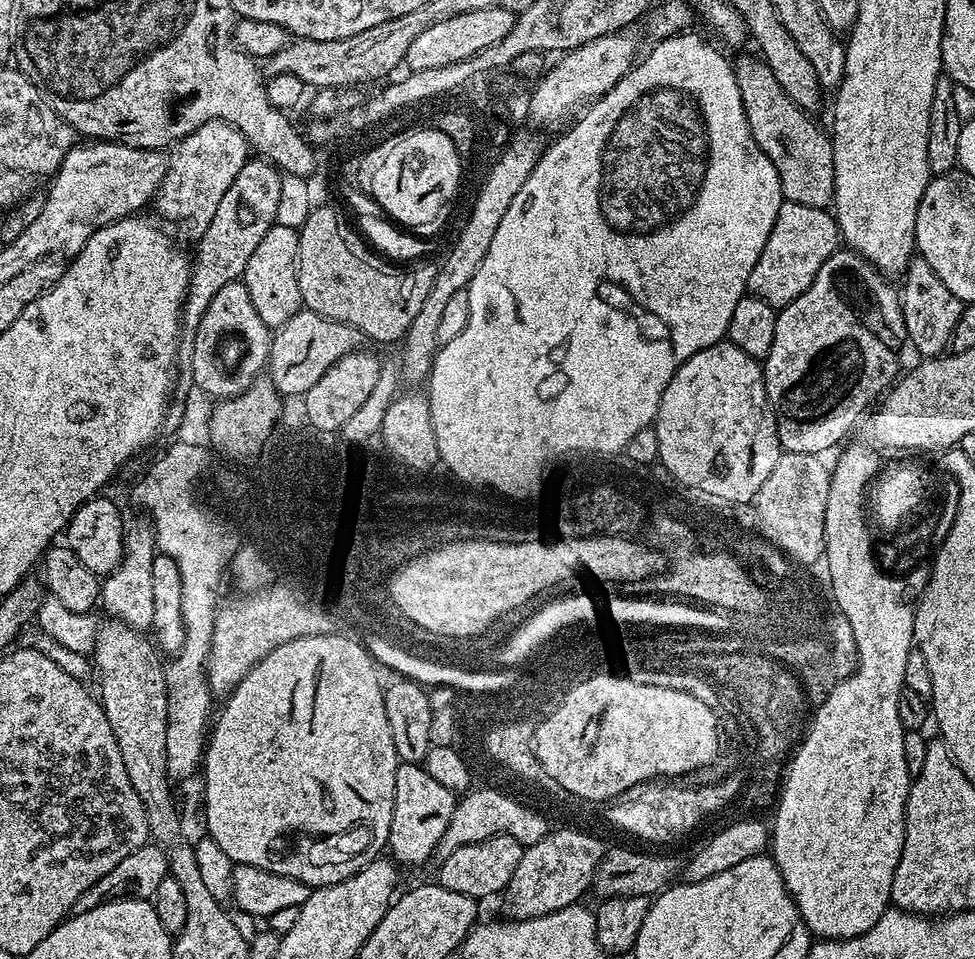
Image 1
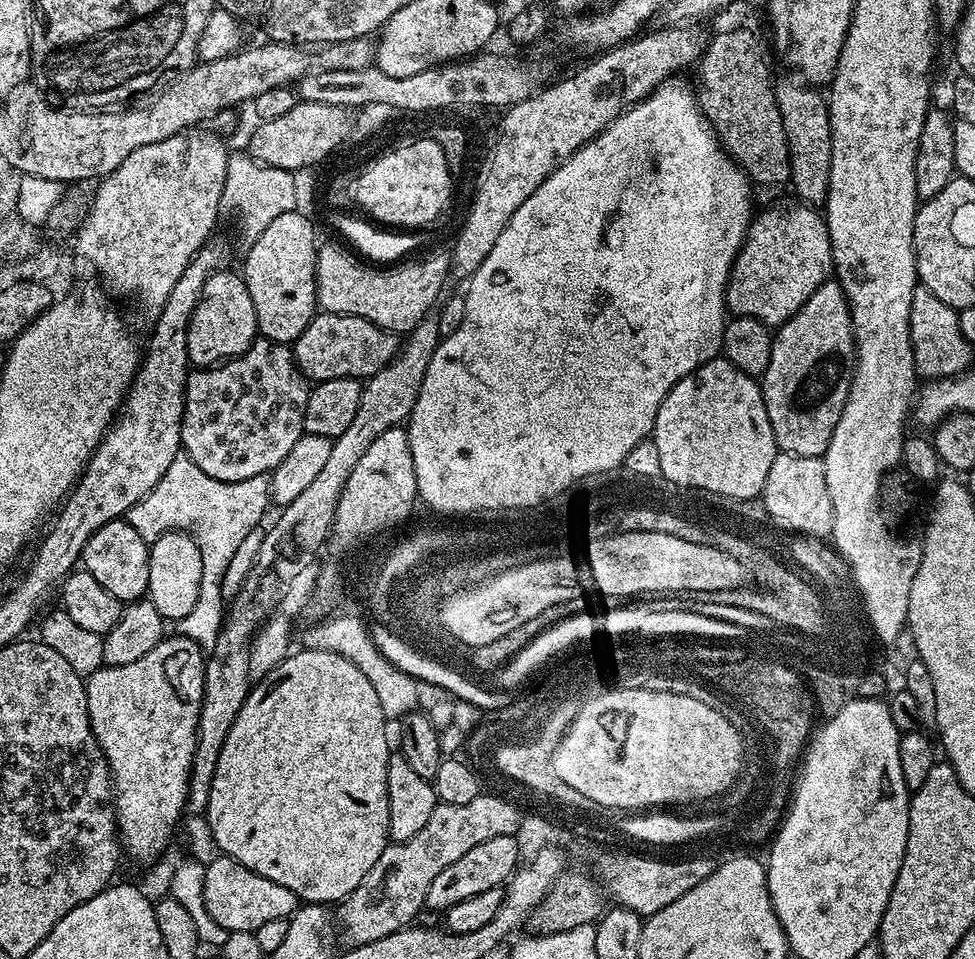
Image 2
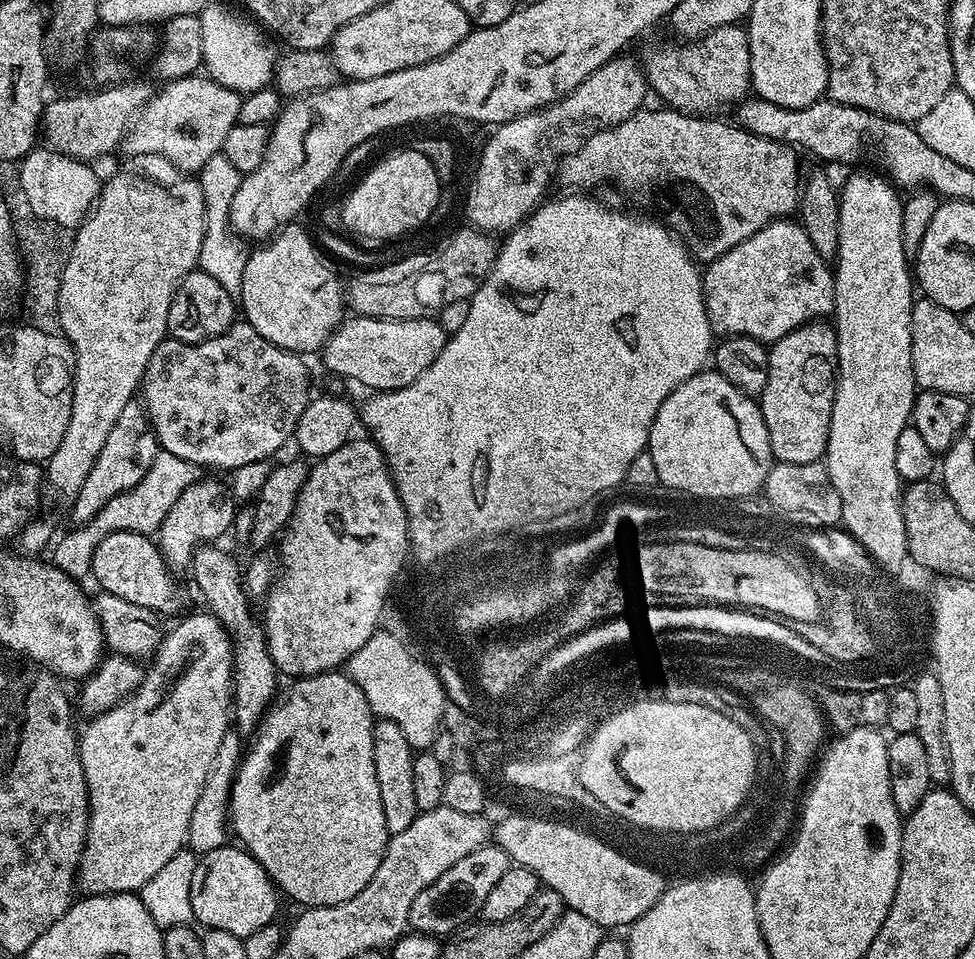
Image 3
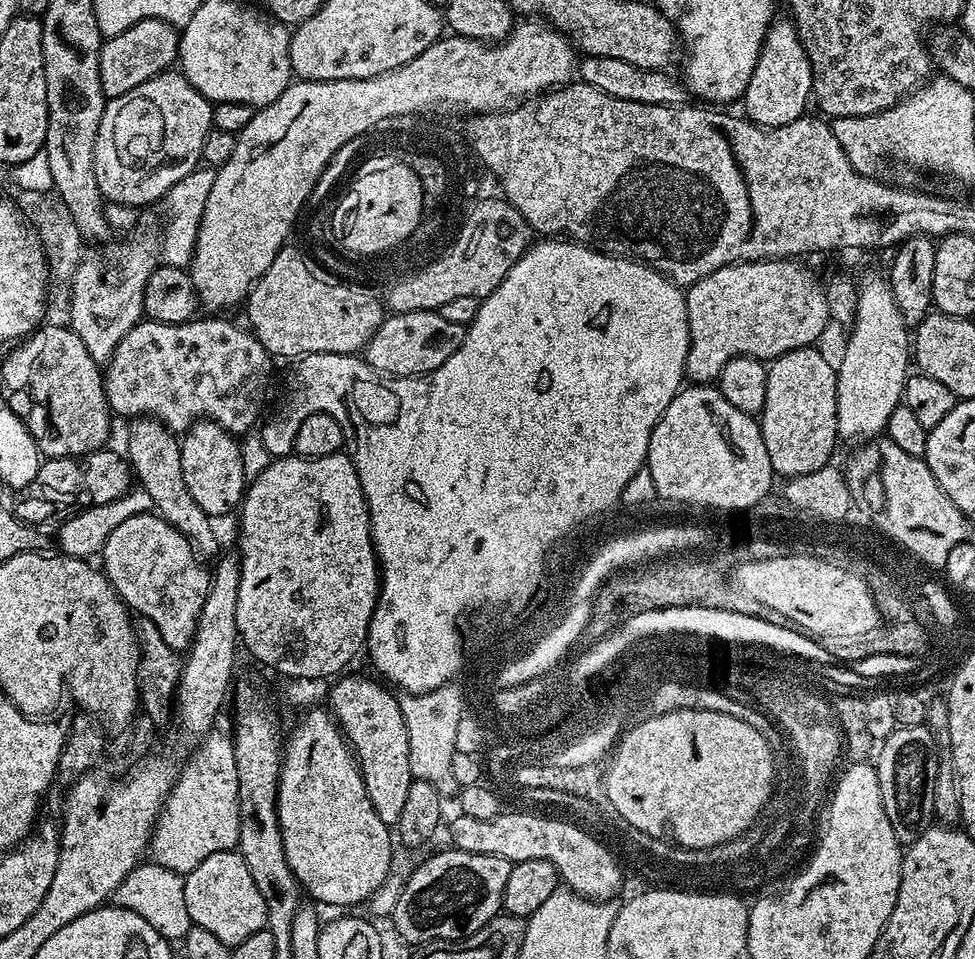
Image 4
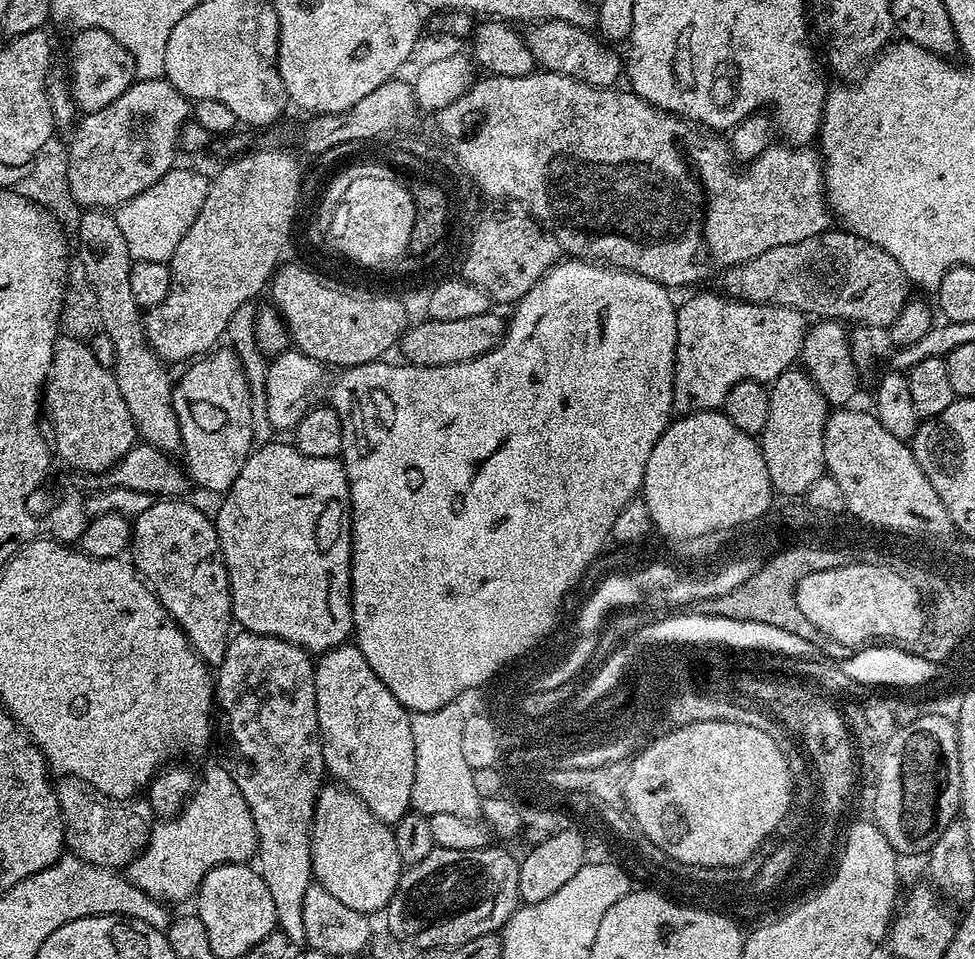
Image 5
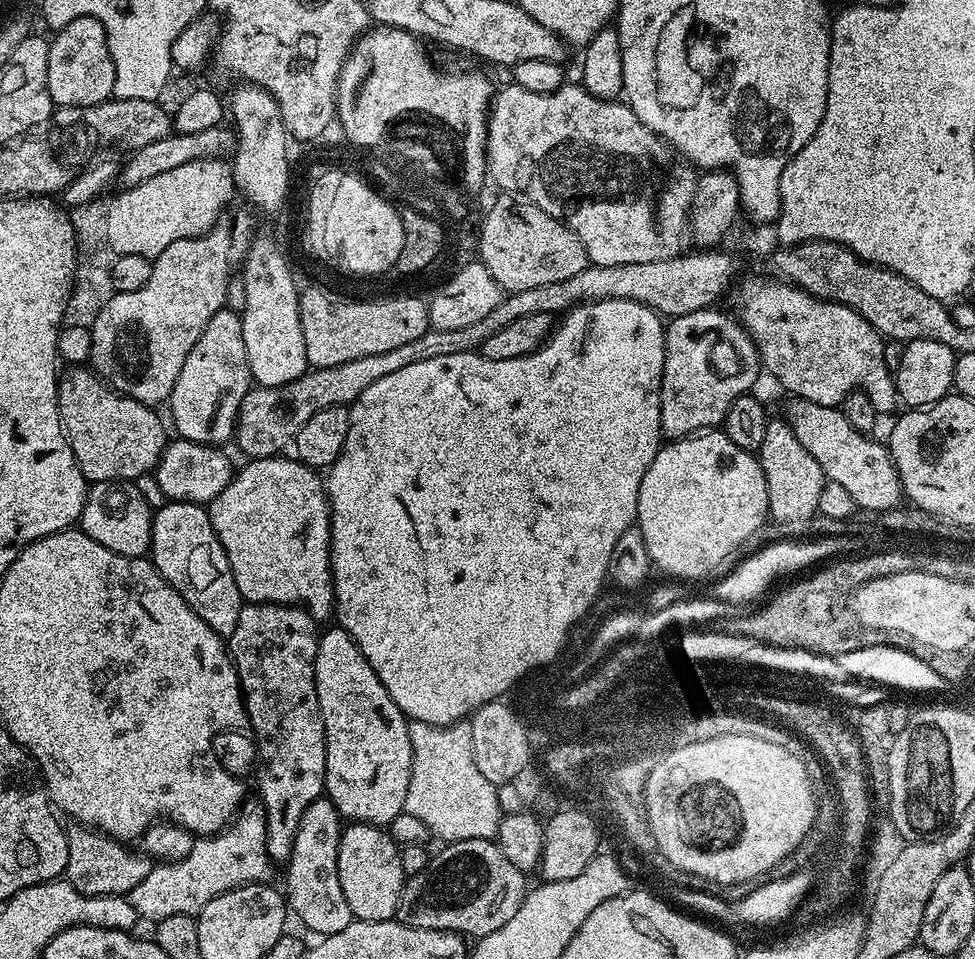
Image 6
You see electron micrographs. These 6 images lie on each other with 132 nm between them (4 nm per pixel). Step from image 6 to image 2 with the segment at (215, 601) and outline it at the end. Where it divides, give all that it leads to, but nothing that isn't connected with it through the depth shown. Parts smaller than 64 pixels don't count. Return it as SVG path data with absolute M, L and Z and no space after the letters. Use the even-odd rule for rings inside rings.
M127 519L111 520L102 526L102 530L94 530L94 534L90 534L82 557L83 571L89 572L102 587L114 594L114 598L122 602L141 599L149 591L149 547L149 541L144 539L143 532L134 530Z

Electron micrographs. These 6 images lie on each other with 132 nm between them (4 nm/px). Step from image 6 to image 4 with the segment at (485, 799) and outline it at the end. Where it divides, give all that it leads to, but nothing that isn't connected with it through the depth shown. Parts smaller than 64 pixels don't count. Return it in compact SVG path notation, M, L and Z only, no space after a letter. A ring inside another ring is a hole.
M459 683L438 686L438 690L417 696L404 694L399 697L402 718L406 722L406 738L410 742L410 770L413 777L430 782L442 794L455 793L457 784L453 773L453 759L458 751L456 739L462 735L460 723L466 715L464 692Z

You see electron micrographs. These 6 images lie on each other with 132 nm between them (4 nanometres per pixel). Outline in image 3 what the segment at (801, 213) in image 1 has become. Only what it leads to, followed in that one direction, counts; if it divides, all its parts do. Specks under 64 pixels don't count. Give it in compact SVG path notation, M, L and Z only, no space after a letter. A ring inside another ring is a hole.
M792 218L771 220L746 242L734 246L734 250L726 250L726 254L711 261L703 269L702 279L704 301L713 333L725 337L749 336L760 340L765 346L775 344L795 328L827 317L834 306L836 278L833 269L829 261L818 254L818 250L814 250L814 242L810 242L804 227Z

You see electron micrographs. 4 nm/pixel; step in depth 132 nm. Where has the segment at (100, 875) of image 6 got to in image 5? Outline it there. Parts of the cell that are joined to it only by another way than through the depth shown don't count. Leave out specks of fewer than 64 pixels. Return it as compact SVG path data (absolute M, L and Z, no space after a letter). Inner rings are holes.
M60 776L54 784L64 819L67 851L99 868L127 869L148 845L152 833L152 807L147 802L109 802L73 776Z

